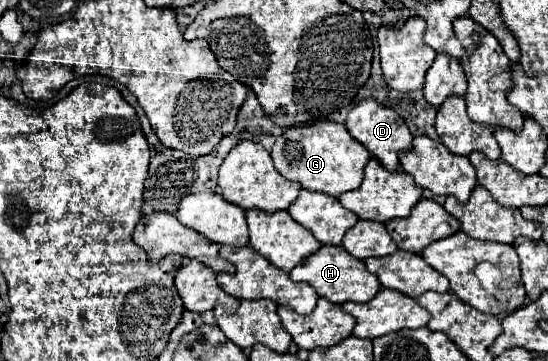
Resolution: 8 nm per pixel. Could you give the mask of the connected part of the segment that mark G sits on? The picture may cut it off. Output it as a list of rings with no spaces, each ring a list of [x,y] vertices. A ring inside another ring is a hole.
[[[319,121],[315,125],[291,127],[277,137],[271,151],[275,169],[285,179],[295,179],[303,189],[321,191],[331,197],[339,197],[345,191],[353,191],[363,181],[363,169],[371,159],[369,151],[355,141],[347,127],[333,121]]]

